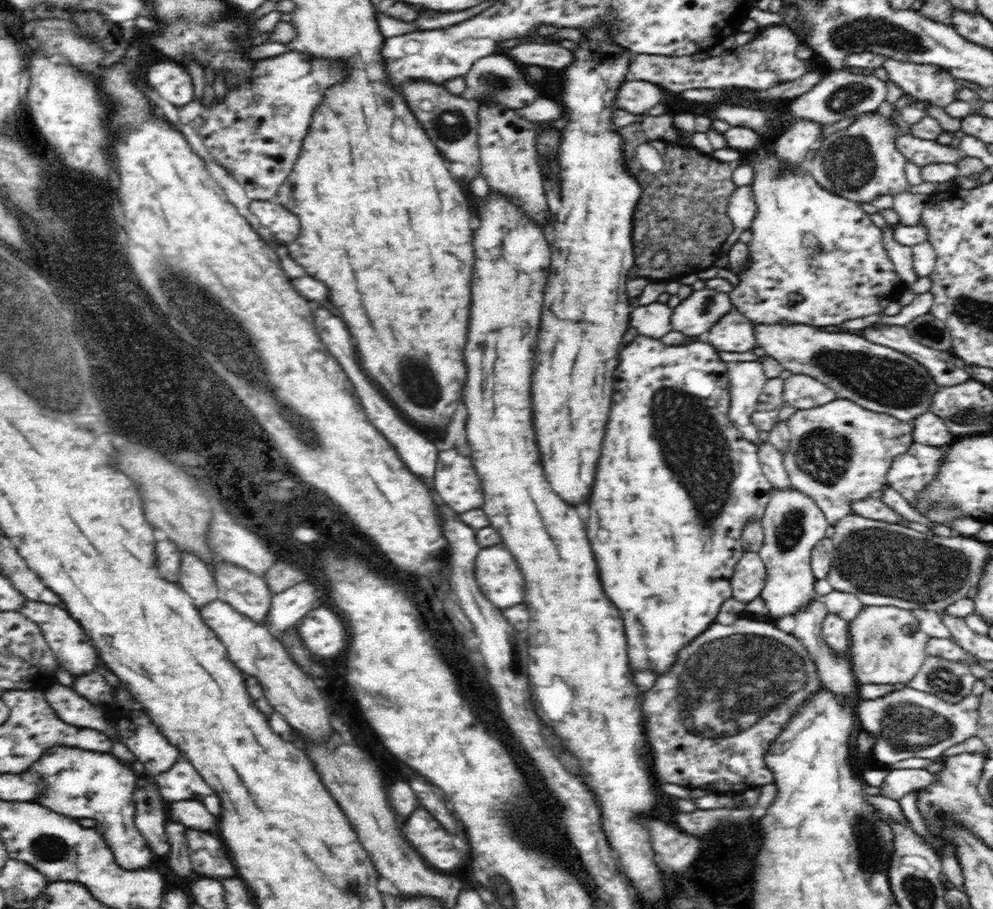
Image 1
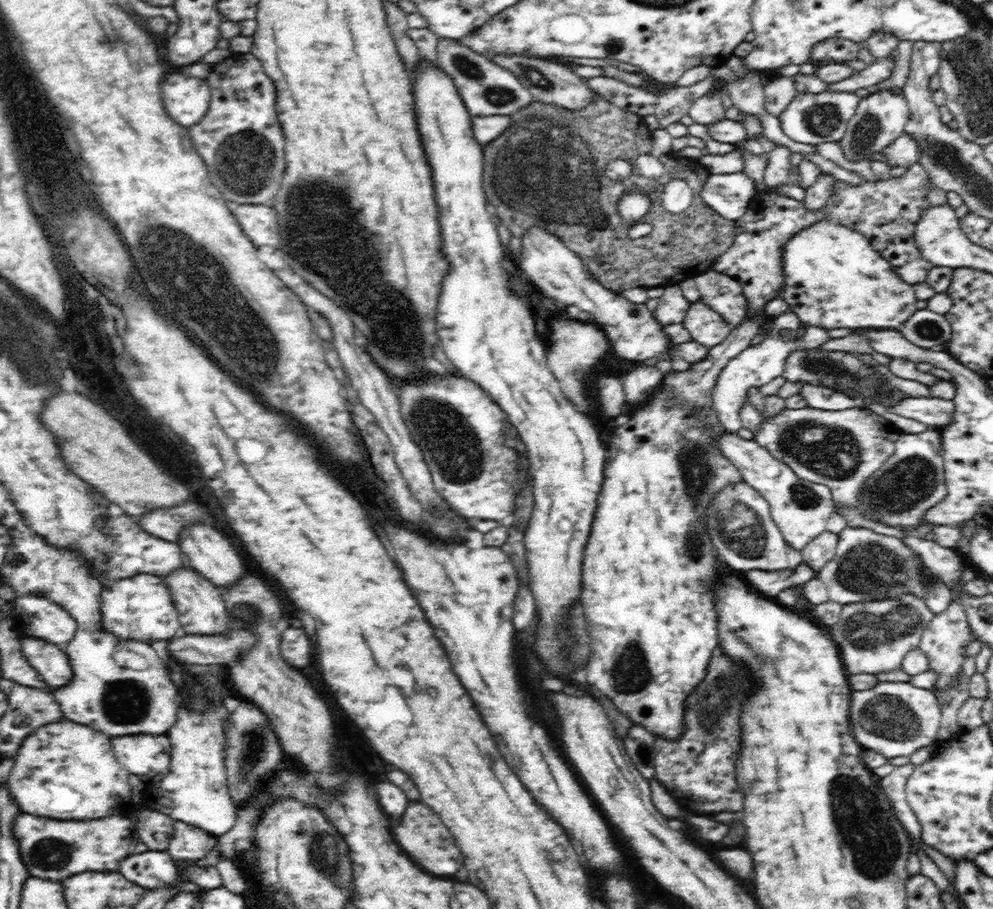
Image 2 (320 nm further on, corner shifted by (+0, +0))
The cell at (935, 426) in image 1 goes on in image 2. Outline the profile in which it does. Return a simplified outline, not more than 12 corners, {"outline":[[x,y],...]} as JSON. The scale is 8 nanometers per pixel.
{"outline":[[940,429],[902,432],[858,513],[918,528],[946,496]]}

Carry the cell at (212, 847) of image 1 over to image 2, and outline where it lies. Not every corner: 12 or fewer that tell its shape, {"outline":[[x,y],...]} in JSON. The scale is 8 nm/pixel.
{"outline":[[174,822],[174,862],[204,858],[218,836]]}

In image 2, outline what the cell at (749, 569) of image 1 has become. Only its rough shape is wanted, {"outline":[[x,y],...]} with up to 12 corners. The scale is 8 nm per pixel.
{"outline":[[802,562],[795,569],[748,570],[752,590],[776,596],[818,576]]}

